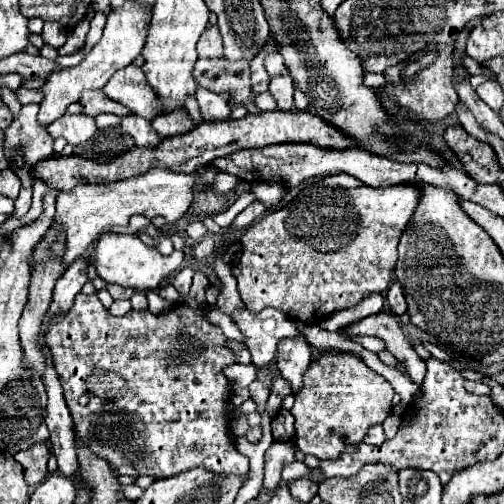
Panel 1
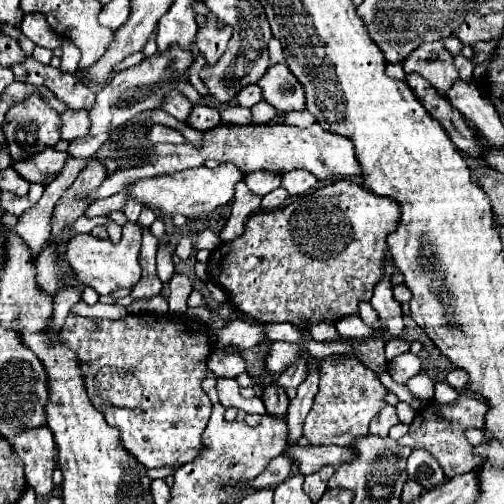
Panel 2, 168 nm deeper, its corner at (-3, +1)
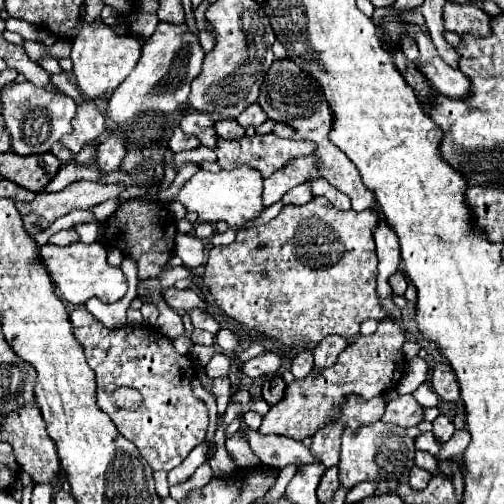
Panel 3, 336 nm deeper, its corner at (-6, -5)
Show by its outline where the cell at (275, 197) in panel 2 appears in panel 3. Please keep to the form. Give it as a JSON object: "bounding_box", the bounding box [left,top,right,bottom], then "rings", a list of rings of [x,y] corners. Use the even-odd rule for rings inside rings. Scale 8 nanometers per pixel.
{"bounding_box":[281,183,313,205],"rings":[[[303,183],[303,185],[297,185],[293,187],[291,191],[287,191],[287,195],[281,199],[285,205],[305,205],[313,199],[313,191],[311,191],[311,185],[309,183]]]}

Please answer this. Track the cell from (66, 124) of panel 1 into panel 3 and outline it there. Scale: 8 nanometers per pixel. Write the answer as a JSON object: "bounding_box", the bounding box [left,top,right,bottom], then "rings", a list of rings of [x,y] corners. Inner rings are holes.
{"bounding_box":[61,101,105,153],"rings":[[[95,101],[81,103],[71,125],[73,131],[69,135],[63,135],[61,143],[73,153],[79,153],[87,143],[93,143],[105,131],[103,109]]]}

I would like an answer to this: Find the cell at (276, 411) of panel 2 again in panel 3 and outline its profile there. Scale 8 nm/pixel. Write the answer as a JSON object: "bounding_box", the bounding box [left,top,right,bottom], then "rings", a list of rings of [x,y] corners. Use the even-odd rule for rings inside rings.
{"bounding_box":[263,375,285,405],"rings":[[[275,375],[263,383],[263,399],[269,405],[279,403],[279,399],[283,397],[283,391],[285,391],[285,381],[281,375]]]}

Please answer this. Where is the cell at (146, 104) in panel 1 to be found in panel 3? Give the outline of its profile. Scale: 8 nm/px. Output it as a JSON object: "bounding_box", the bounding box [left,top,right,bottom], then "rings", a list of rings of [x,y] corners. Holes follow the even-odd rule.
{"bounding_box":[181,113,217,149],"rings":[[[187,113],[183,119],[181,119],[181,129],[189,135],[195,135],[199,137],[201,145],[213,149],[217,145],[217,133],[215,133],[215,121],[211,115],[207,113]]]}

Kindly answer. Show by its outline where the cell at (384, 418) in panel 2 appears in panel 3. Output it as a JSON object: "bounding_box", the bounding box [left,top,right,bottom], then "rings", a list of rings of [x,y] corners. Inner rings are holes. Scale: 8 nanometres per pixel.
{"bounding_box":[381,395,423,427],"rings":[[[399,395],[397,399],[387,403],[385,415],[381,417],[383,423],[395,423],[401,427],[415,427],[423,421],[423,411],[413,395]]]}

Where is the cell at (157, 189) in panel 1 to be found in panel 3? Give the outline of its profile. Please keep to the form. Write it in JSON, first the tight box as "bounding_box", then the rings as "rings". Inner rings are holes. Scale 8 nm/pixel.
{"bounding_box":[175,167,265,227],"rings":[[[237,167],[233,171],[219,171],[219,173],[209,173],[201,169],[197,175],[193,175],[181,193],[175,197],[181,201],[187,211],[199,213],[199,221],[207,223],[217,223],[225,221],[229,227],[245,227],[247,221],[259,217],[259,213],[265,209],[263,205],[263,175],[251,167]]]}

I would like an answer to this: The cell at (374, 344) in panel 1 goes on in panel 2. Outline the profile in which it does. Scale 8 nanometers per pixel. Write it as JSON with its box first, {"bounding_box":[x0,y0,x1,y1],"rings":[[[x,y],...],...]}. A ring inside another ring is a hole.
{"bounding_box":[310,323,340,343],"rings":[[[316,323],[310,329],[310,335],[314,341],[322,341],[322,343],[330,343],[330,341],[338,341],[340,333],[336,331],[336,327],[332,323]]]}

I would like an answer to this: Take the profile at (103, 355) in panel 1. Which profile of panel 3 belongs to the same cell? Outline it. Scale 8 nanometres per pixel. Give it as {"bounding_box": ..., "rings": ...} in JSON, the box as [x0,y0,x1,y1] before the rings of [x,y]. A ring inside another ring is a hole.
{"bounding_box":[73,323,209,471],"rings":[[[95,323],[73,333],[95,371],[99,409],[111,417],[123,437],[137,445],[153,471],[171,471],[203,443],[209,415],[205,403],[193,397],[191,391],[195,367],[189,357],[173,349],[171,339],[153,327],[141,325],[111,331]]]}

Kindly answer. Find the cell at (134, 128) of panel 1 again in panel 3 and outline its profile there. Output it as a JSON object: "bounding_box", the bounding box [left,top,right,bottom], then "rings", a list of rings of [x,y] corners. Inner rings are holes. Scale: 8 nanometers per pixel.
{"bounding_box":[167,129,201,153],"rings":[[[175,129],[173,131],[173,137],[169,139],[169,143],[167,143],[175,153],[181,153],[181,151],[187,151],[187,149],[197,149],[201,143],[199,143],[199,139],[195,137],[195,135],[187,135],[187,133],[183,133],[181,129]]]}

